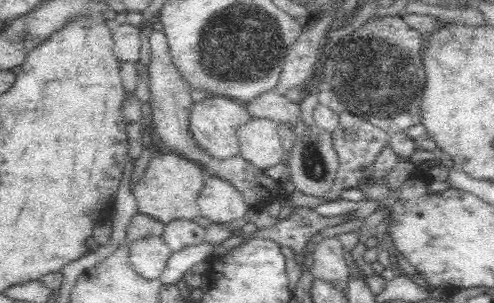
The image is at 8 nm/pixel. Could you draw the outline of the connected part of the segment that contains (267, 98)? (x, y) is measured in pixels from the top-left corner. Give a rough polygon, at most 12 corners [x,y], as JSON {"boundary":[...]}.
{"boundary":[[275,90],[243,105],[253,117],[288,127],[300,106]]}

